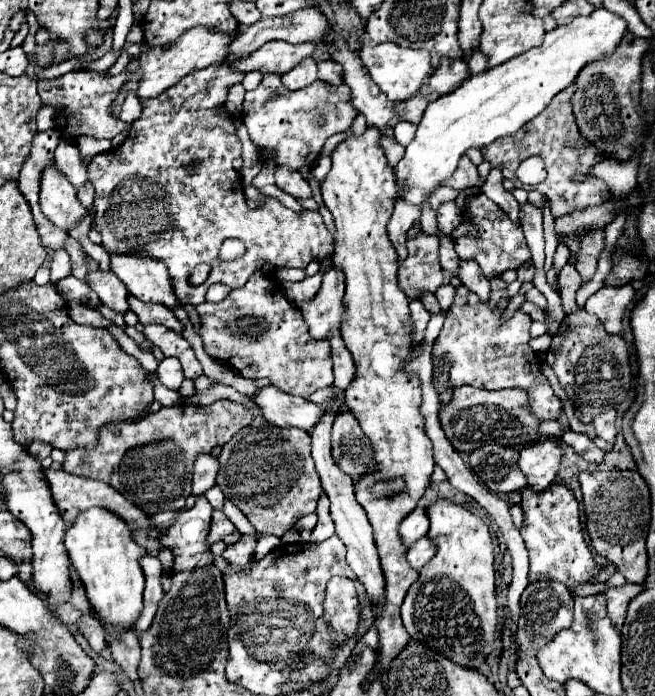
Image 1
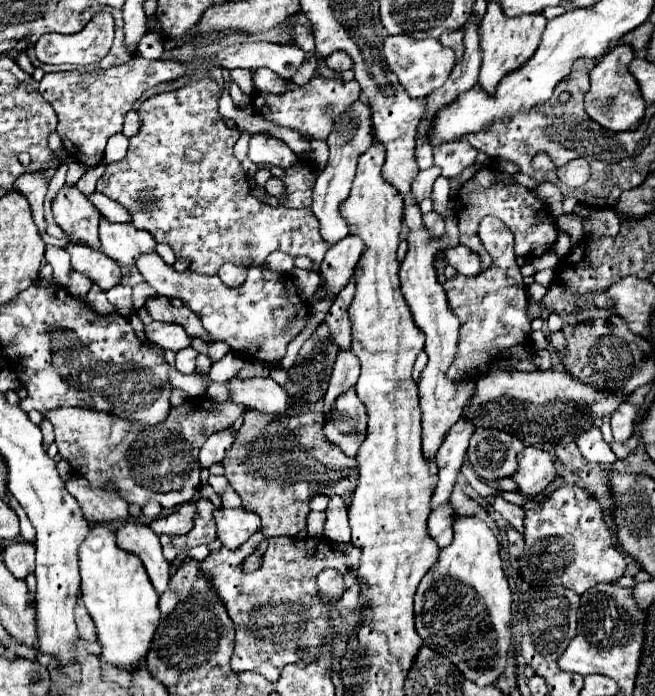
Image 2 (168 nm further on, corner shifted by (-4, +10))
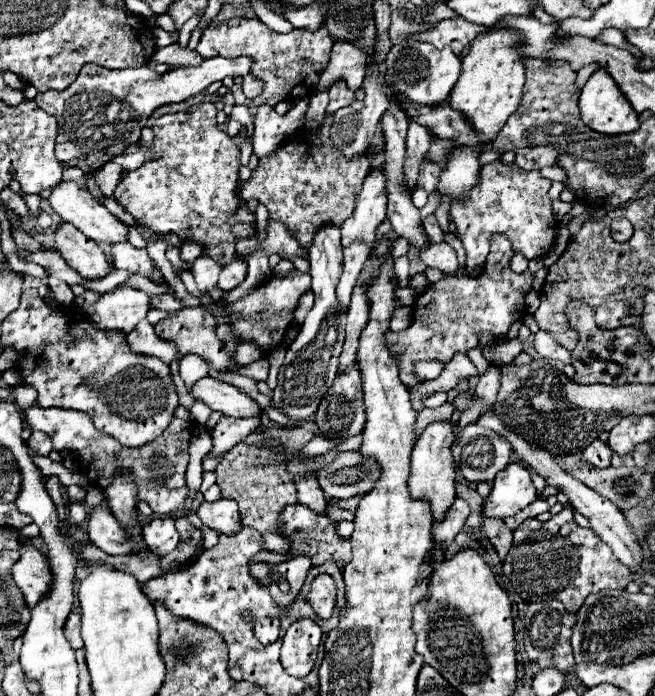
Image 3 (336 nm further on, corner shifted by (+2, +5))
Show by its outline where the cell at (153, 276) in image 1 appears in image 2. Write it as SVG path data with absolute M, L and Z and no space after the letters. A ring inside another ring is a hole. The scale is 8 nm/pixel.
M105 218L99 224L101 250L115 262L133 268L135 260L145 252L155 252L157 240L143 230L129 224L111 224Z

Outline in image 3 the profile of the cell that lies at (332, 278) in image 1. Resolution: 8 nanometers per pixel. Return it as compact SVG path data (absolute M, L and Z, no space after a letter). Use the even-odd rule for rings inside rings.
M375 167L373 173L369 173L363 181L361 193L357 195L353 215L341 225L341 245L347 247L353 241L361 239L371 247L375 241L375 229L383 223L383 219L385 219L385 177L381 177L381 167Z

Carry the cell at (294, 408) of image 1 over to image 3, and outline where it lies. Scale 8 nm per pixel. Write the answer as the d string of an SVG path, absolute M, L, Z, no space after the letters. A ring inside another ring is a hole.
M213 377L197 381L189 387L189 391L197 401L203 401L213 411L219 411L229 417L253 417L261 413L259 405L251 397L241 393L237 387L217 381Z

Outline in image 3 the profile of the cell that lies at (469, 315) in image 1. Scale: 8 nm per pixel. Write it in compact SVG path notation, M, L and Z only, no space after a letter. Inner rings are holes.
M495 235L491 239L491 253L485 263L485 271L479 277L455 277L447 275L437 283L431 283L425 293L415 299L413 321L405 331L387 333L389 347L397 353L399 361L399 377L403 385L413 387L419 379L413 373L415 361L431 361L439 359L449 363L453 353L467 353L477 347L477 335L489 331L493 335L505 335L511 325L525 315L525 295L531 291L533 273L515 273L509 267L513 249L511 243Z

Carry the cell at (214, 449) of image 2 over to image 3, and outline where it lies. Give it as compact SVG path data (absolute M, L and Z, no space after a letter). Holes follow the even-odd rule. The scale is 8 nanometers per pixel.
M221 417L219 423L213 429L213 451L209 455L221 455L233 449L243 437L247 437L251 431L255 431L261 425L259 417L247 417L247 419L235 419L235 417Z

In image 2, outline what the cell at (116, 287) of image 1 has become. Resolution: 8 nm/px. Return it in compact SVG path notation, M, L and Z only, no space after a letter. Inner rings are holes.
M67 244L65 250L71 254L73 270L79 270L91 278L101 290L109 290L121 282L119 264L115 264L115 260L107 258L103 252L81 244Z

